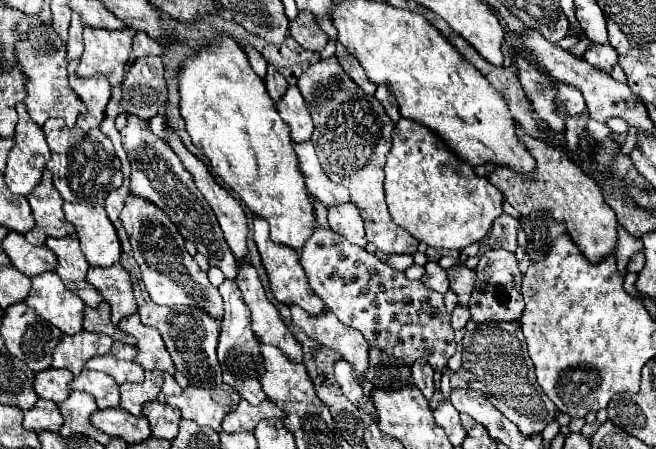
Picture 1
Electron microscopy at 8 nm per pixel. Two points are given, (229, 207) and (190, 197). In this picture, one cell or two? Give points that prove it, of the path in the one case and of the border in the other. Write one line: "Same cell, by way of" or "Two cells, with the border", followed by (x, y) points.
Two cells, with the border (165, 138), (175, 151), (175, 154), (181, 159), (183, 166), (191, 173), (195, 186), (201, 191), (205, 200), (215, 211), (225, 240), (238, 263)

